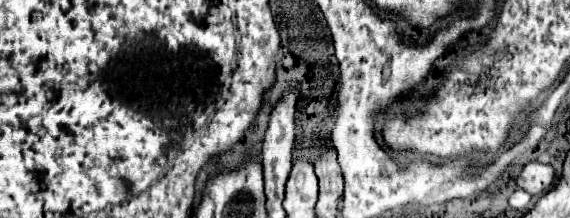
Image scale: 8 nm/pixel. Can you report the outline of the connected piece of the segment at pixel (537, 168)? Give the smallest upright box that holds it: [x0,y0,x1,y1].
[516,162,554,196]

